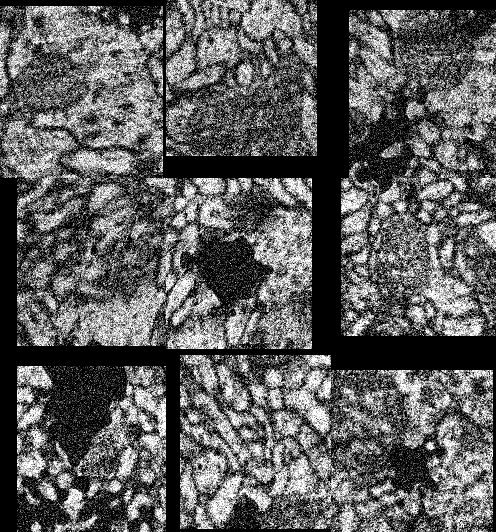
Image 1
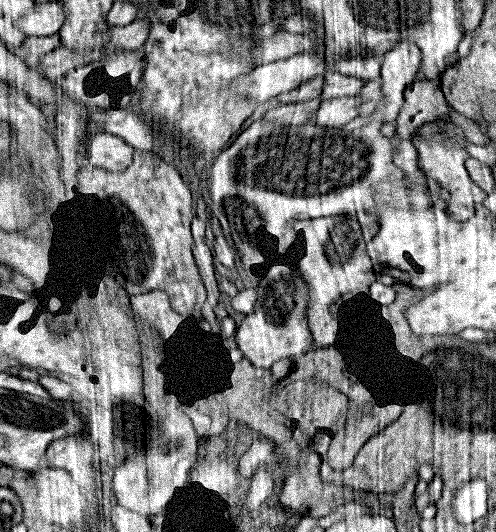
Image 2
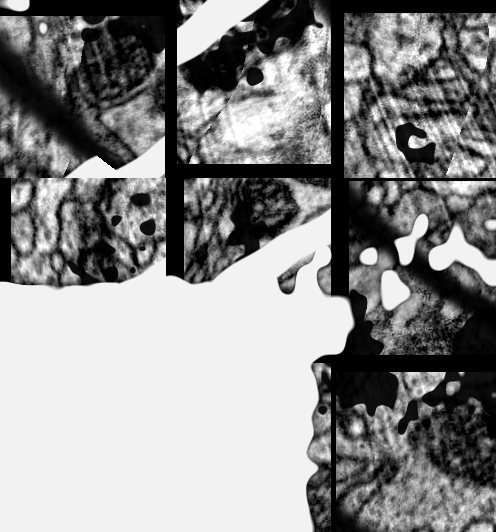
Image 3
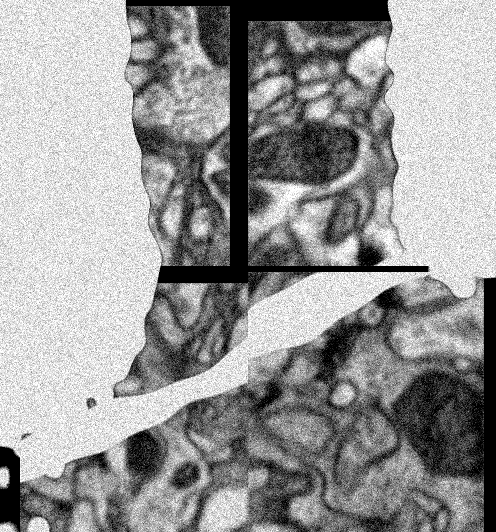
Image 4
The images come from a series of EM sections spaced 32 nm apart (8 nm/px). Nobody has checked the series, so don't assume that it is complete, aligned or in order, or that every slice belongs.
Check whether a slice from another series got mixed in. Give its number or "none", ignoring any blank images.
1

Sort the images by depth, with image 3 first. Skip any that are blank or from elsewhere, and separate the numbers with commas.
3, 2, 4

